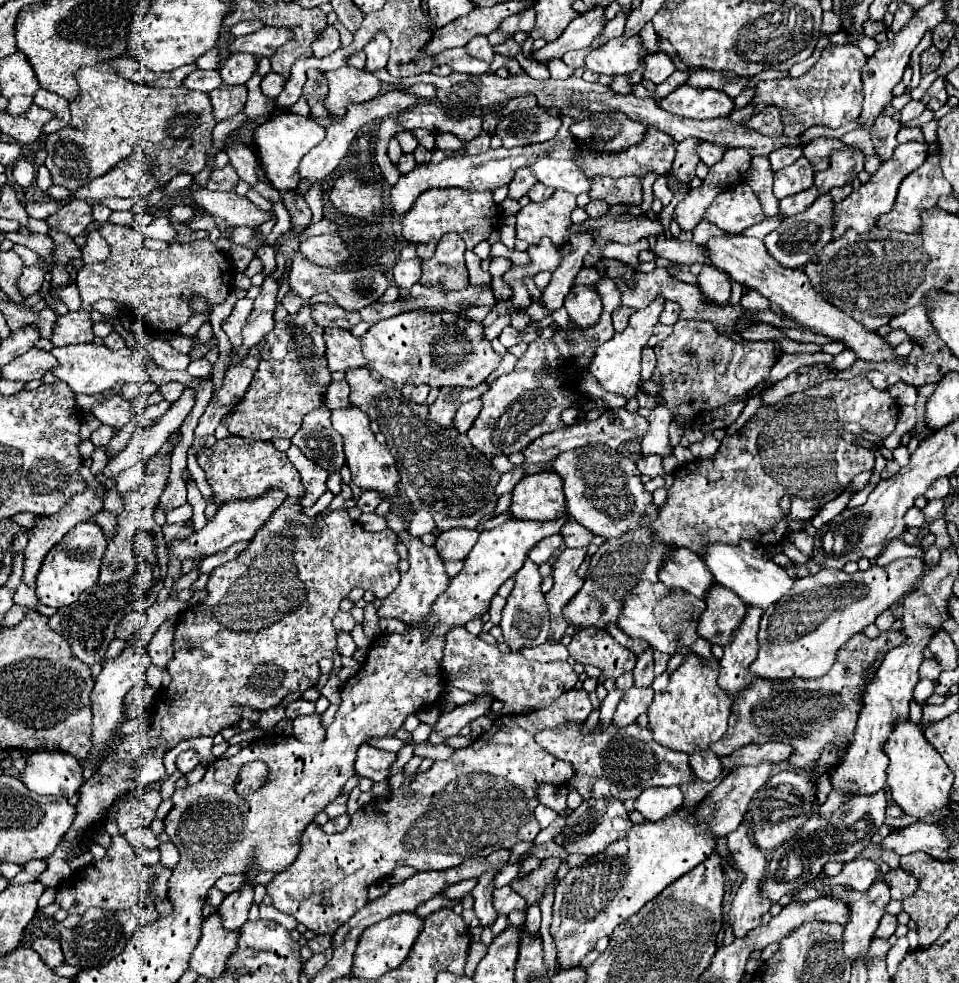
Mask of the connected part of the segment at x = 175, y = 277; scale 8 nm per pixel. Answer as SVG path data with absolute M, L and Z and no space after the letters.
M106 222L100 228L100 234L110 244L110 258L100 264L84 264L78 270L76 286L80 290L82 306L76 312L68 312L66 316L56 318L50 338L54 346L92 342L92 304L104 298L122 304L129 314L140 318L150 335L175 334L182 324L186 324L194 316L194 310L190 306L192 300L182 298L184 288L198 294L210 306L208 312L228 300L232 264L220 250L216 250L216 246L208 238L194 240L190 244L172 244L162 252L152 252L144 246L142 238L132 228Z

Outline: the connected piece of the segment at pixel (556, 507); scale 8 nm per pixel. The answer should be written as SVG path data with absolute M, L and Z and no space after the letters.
M556 472L528 474L512 490L508 514L516 520L554 520L564 512L562 480Z

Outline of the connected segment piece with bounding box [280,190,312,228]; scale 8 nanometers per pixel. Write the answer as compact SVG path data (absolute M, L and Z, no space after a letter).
M294 190L292 192L280 192L286 210L292 216L292 228L306 228L312 220L312 212L302 196L298 196Z

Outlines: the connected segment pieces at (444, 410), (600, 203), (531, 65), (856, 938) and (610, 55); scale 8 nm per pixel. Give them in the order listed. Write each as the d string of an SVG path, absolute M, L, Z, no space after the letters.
M488 384L476 388L442 388L436 402L430 406L428 420L440 424L442 428L452 428L452 416L456 416L460 404L480 398L488 390Z
M603 200L590 201L584 208L590 218L598 218L608 213L609 205Z
M520 51L515 58L519 62L519 65L526 72L528 72L532 78L536 78L536 80L542 80L542 78L548 78L548 76L550 76L550 74L548 74L548 70L546 70L542 64L528 60L522 51Z
M820 872L816 876L812 876L808 880L808 884L820 892L824 892L826 896L834 898L834 900L844 900L848 904L848 910L850 910L850 916L848 916L848 924L844 924L844 936L842 936L842 948L844 948L844 954L848 956L848 960L854 964L856 960L864 958L868 954L868 948L874 940L874 932L878 928L878 922L880 918L884 916L884 910L890 902L890 886L880 878L872 884L872 888L868 888L868 892L856 892L852 888L844 888L844 886L834 886L830 882L826 882L826 874Z
M640 34L612 38L608 44L592 50L586 56L586 68L598 74L622 74L634 72L644 58L644 42Z

